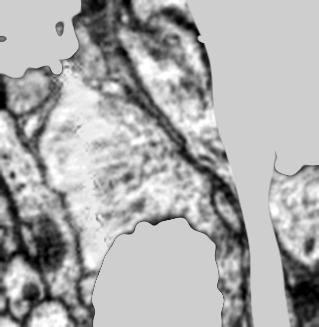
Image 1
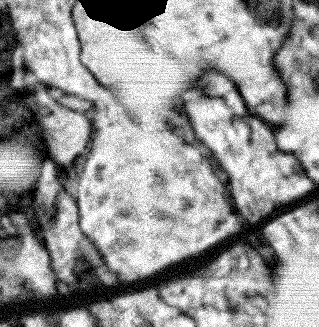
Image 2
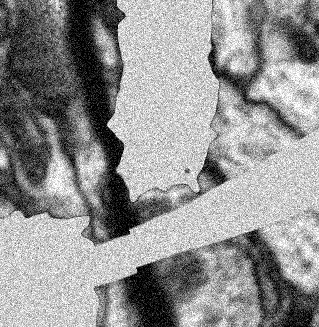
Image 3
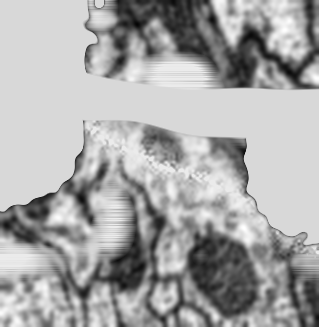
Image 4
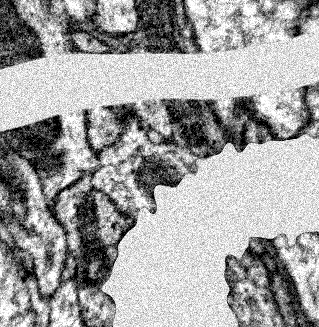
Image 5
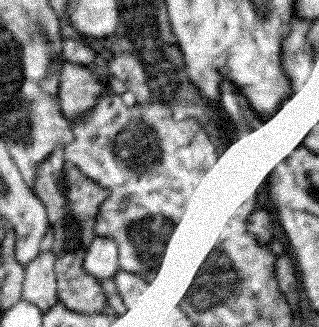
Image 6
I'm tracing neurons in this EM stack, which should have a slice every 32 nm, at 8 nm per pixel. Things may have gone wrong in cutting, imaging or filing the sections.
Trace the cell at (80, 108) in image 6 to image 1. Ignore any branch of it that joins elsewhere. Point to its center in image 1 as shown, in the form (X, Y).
(26, 91)

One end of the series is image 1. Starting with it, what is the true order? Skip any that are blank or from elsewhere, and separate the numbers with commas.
1, 2, 3, 4, 5, 6

